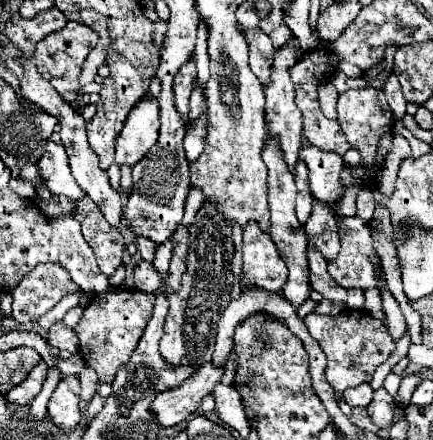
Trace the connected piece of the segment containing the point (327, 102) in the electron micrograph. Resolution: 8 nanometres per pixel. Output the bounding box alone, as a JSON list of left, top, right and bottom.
[318,82,339,120]

